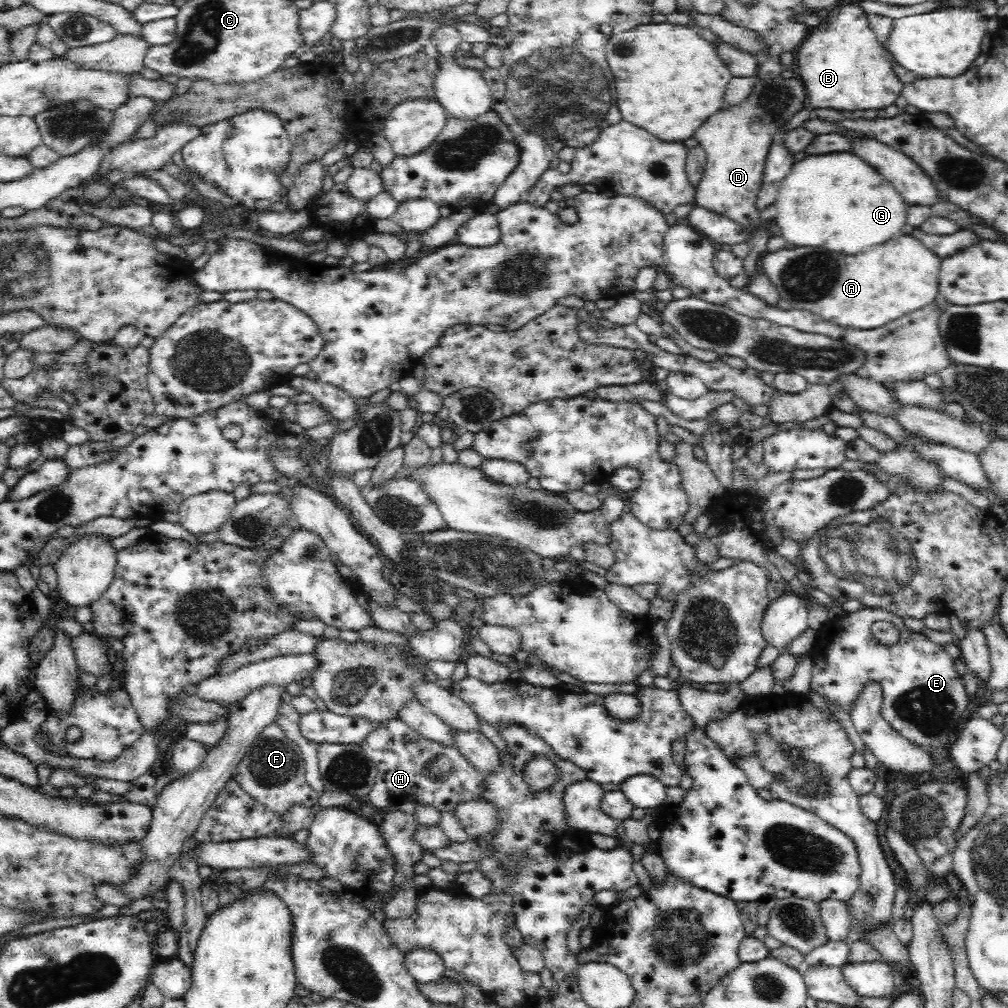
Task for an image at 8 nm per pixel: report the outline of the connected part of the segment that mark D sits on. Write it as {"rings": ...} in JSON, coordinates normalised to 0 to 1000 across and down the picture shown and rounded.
{"rings":[[[770,75],[751,78],[746,91],[734,103],[723,104],[722,107],[706,113],[688,132],[692,143],[696,144],[696,148],[700,152],[698,173],[689,188],[689,204],[723,216],[724,219],[734,223],[742,233],[750,232],[752,225],[757,222],[757,218],[749,203],[757,186],[758,167],[760,167],[764,144],[770,135],[771,126],[782,121],[790,111],[794,111],[800,104],[800,89],[793,76],[787,75],[780,78]]]}

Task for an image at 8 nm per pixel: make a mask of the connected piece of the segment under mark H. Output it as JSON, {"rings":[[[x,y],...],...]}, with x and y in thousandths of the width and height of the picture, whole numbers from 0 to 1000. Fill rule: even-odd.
{"rings":[[[396,713],[381,716],[380,720],[369,724],[357,739],[366,753],[374,760],[371,781],[363,791],[365,792],[364,797],[369,801],[393,802],[400,796],[413,796],[433,801],[433,803],[437,803],[437,806],[449,805],[454,798],[470,793],[476,794],[478,786],[480,786],[478,785],[480,782],[479,768],[472,764],[452,741],[440,740],[423,733]]]}

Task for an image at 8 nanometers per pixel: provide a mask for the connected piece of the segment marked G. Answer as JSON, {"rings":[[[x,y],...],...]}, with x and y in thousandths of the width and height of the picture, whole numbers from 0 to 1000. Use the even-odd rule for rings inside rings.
{"rings":[[[843,151],[801,154],[795,161],[787,162],[787,167],[774,183],[769,203],[772,204],[772,210],[767,220],[784,242],[791,245],[819,242],[819,246],[833,246],[837,252],[851,252],[885,236],[900,221],[902,206],[883,180],[879,180],[865,165]]]}

